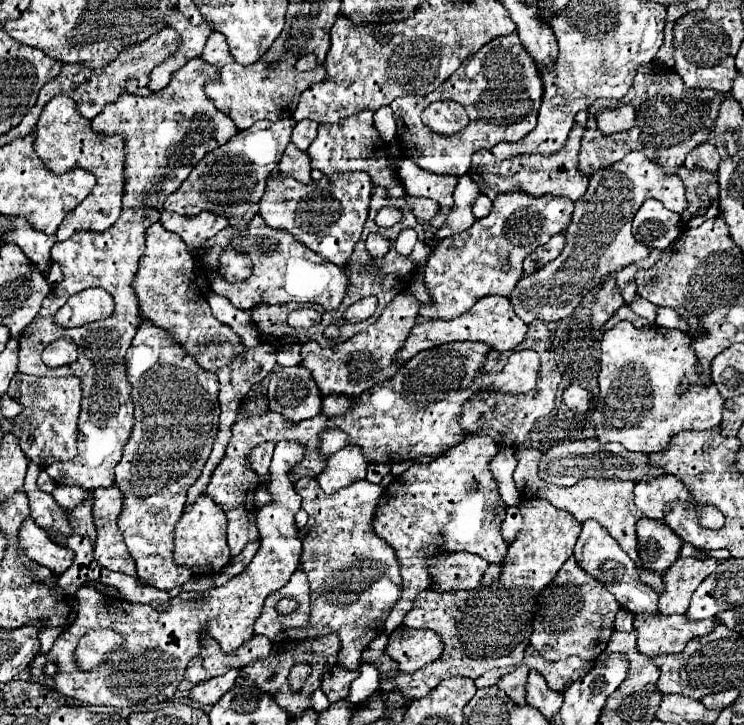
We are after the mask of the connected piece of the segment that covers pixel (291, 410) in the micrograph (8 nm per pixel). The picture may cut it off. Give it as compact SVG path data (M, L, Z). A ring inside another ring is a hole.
M276 365L268 381L266 397L270 411L282 413L288 421L294 423L312 419L322 411L320 389L306 367Z

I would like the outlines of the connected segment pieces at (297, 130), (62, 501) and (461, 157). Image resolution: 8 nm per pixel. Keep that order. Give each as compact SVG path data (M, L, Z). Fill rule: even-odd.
M300 121L300 123L296 123L296 127L292 131L292 143L300 151L306 151L310 147L310 143L316 139L316 129L318 129L316 121Z
M56 485L52 495L54 495L54 499L58 501L60 507L72 511L88 493L84 489L80 489L80 487L74 487L74 485Z
M506 35L484 45L474 57L474 75L468 75L468 61L464 61L458 71L448 77L442 87L426 97L400 97L392 101L392 111L398 123L398 143L402 157L410 157L420 169L428 169L440 175L460 177L470 169L470 159L480 149L492 149L500 141L520 141L536 127L538 109L542 103L542 77L534 65L534 59L522 49L518 35ZM440 99L458 101L470 113L468 127L453 136L433 132L420 119L422 111Z

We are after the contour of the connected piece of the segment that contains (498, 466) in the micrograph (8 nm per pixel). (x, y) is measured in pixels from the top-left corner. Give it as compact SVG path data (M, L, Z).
M498 447L498 453L490 461L490 471L494 475L494 481L498 485L500 497L506 505L518 505L520 493L514 485L512 473L516 469L516 455L512 447Z

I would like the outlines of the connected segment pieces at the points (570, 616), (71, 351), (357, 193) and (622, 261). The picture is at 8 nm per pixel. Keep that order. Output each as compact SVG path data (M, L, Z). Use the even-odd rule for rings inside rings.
M570 557L552 583L548 583L538 595L538 611L534 615L534 631L530 635L530 645L546 661L562 661L572 655L594 661L608 645L614 633L614 617L620 605L614 595L594 577L590 577L574 557Z
M70 337L66 339L58 339L56 343L48 345L43 351L43 362L48 367L62 367L62 365L70 365L78 359L78 349L74 345L74 341L70 341Z
M278 171L270 175L270 185L260 201L260 215L272 229L286 231L296 243L306 245L324 261L344 267L350 261L354 245L360 241L362 227L368 219L372 181L366 173L336 173L328 175L326 183L298 185Z
M628 153L610 169L600 169L594 173L594 177L590 177L586 195L574 203L572 221L564 233L566 245L562 255L534 275L522 277L510 293L508 301L512 303L516 315L526 325L536 319L562 321L574 311L588 291L600 285L604 275L616 273L648 257L646 247L634 241L630 233L634 213L646 199L668 203L668 209L674 213L682 213L688 207L684 183L680 177L662 177L662 169L642 157L642 153Z

